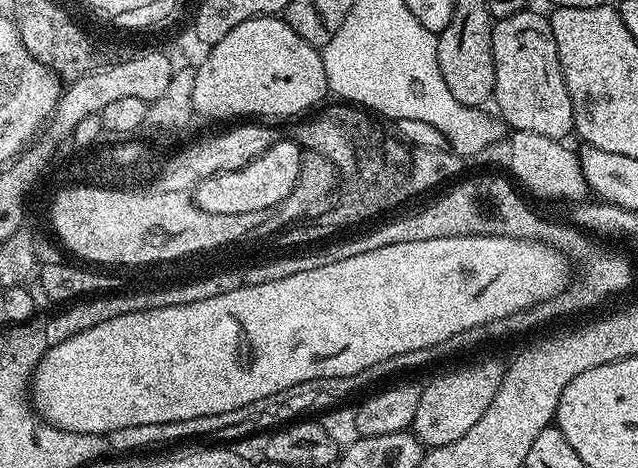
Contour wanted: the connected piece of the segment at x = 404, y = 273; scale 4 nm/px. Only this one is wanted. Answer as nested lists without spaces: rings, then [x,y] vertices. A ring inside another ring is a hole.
[[[451,234],[445,238],[413,240],[387,245],[384,248],[374,248],[373,251],[359,253],[358,256],[347,257],[346,260],[335,261],[334,264],[325,264],[322,268],[294,272],[294,276],[286,276],[282,280],[269,282],[257,280],[253,286],[242,284],[237,290],[210,296],[210,300],[128,312],[126,316],[114,316],[110,320],[102,320],[102,324],[94,324],[86,328],[84,332],[78,332],[62,340],[62,344],[49,346],[48,351],[40,357],[40,363],[30,377],[31,403],[45,422],[58,429],[105,436],[116,429],[134,425],[166,424],[172,421],[194,420],[234,412],[238,408],[254,404],[256,400],[266,400],[266,396],[286,392],[310,380],[354,376],[366,368],[374,368],[374,364],[382,364],[382,360],[390,360],[399,354],[418,352],[419,349],[437,346],[464,330],[474,330],[479,325],[485,325],[487,321],[508,316],[512,312],[529,308],[530,305],[537,305],[539,301],[547,300],[550,296],[558,296],[558,292],[570,285],[568,266],[570,267],[569,259],[547,242],[528,241],[510,236]]]

